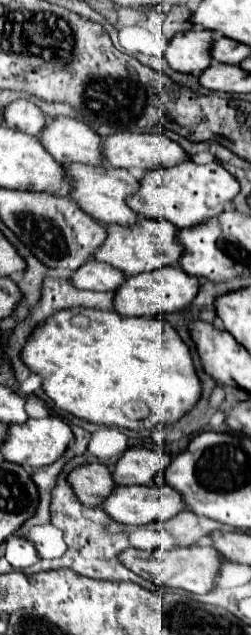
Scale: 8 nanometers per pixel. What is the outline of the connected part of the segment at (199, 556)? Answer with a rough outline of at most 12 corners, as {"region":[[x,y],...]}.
{"region":[[214,547],[124,549],[120,563],[158,587],[208,593]]}

